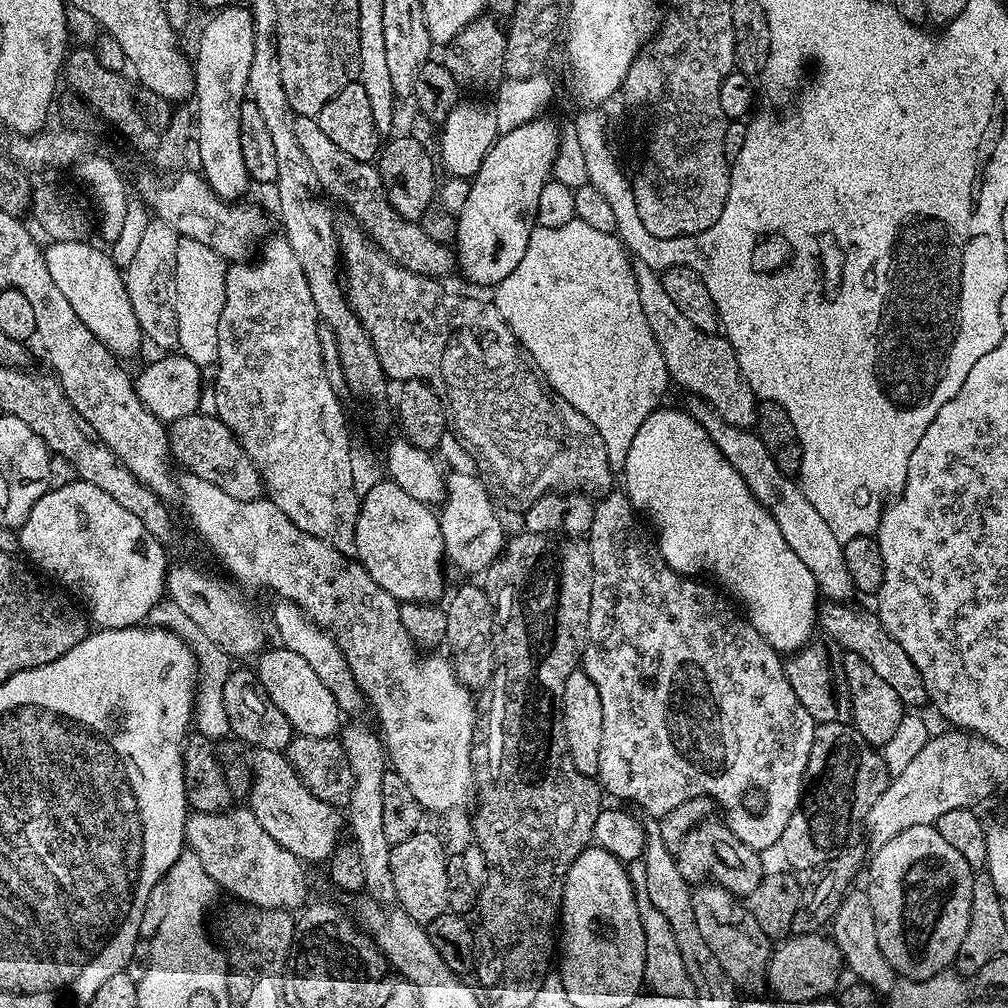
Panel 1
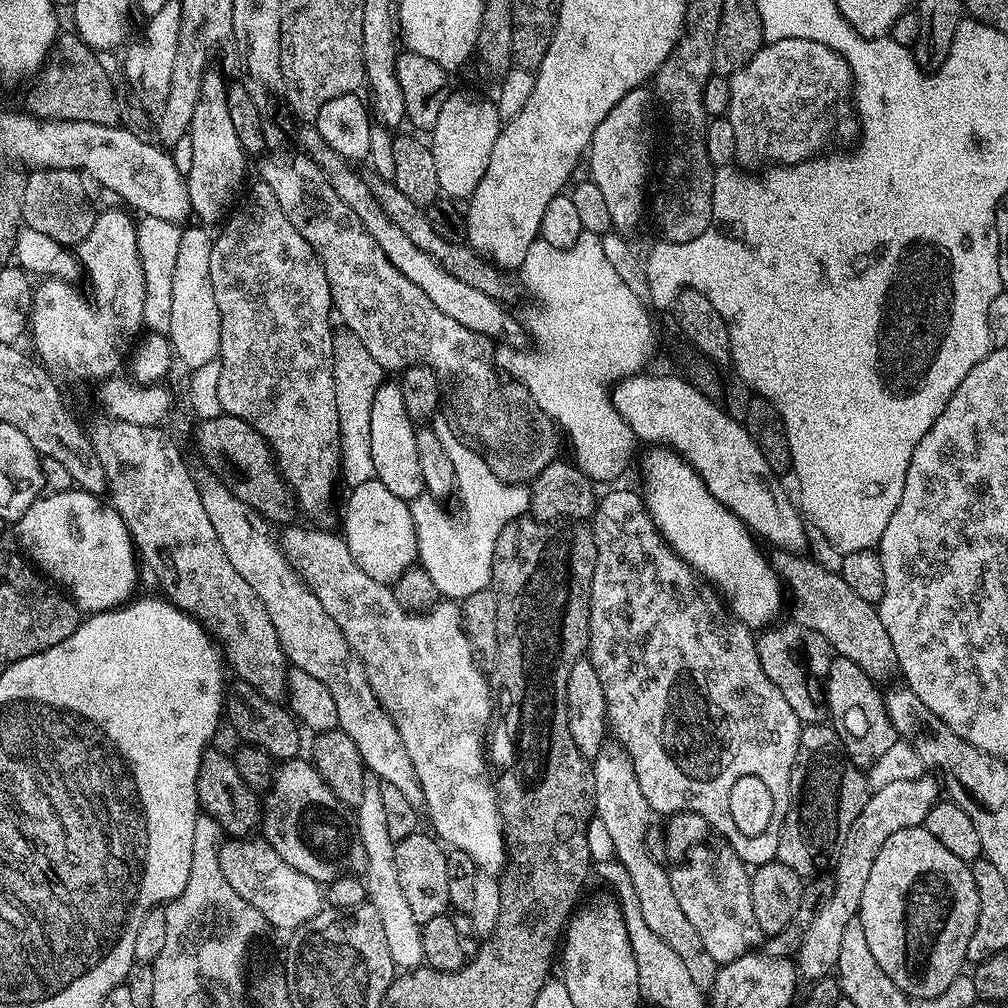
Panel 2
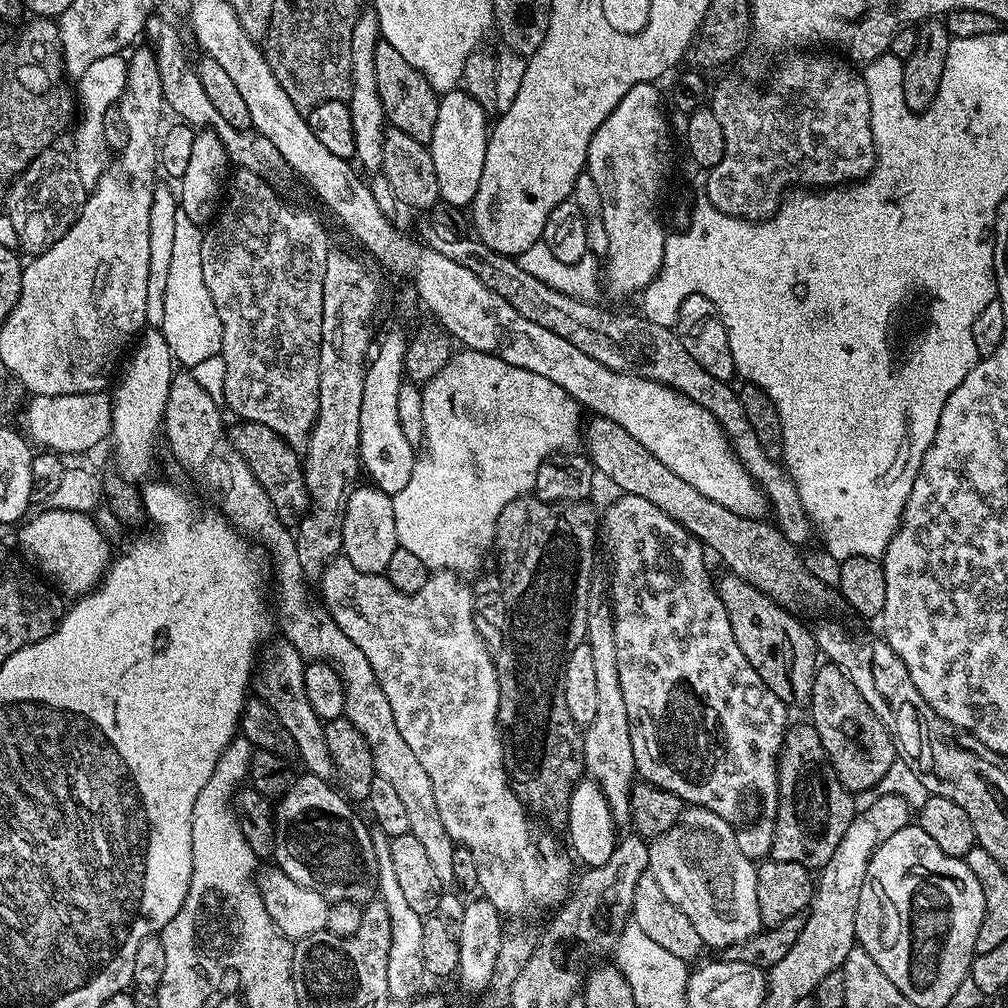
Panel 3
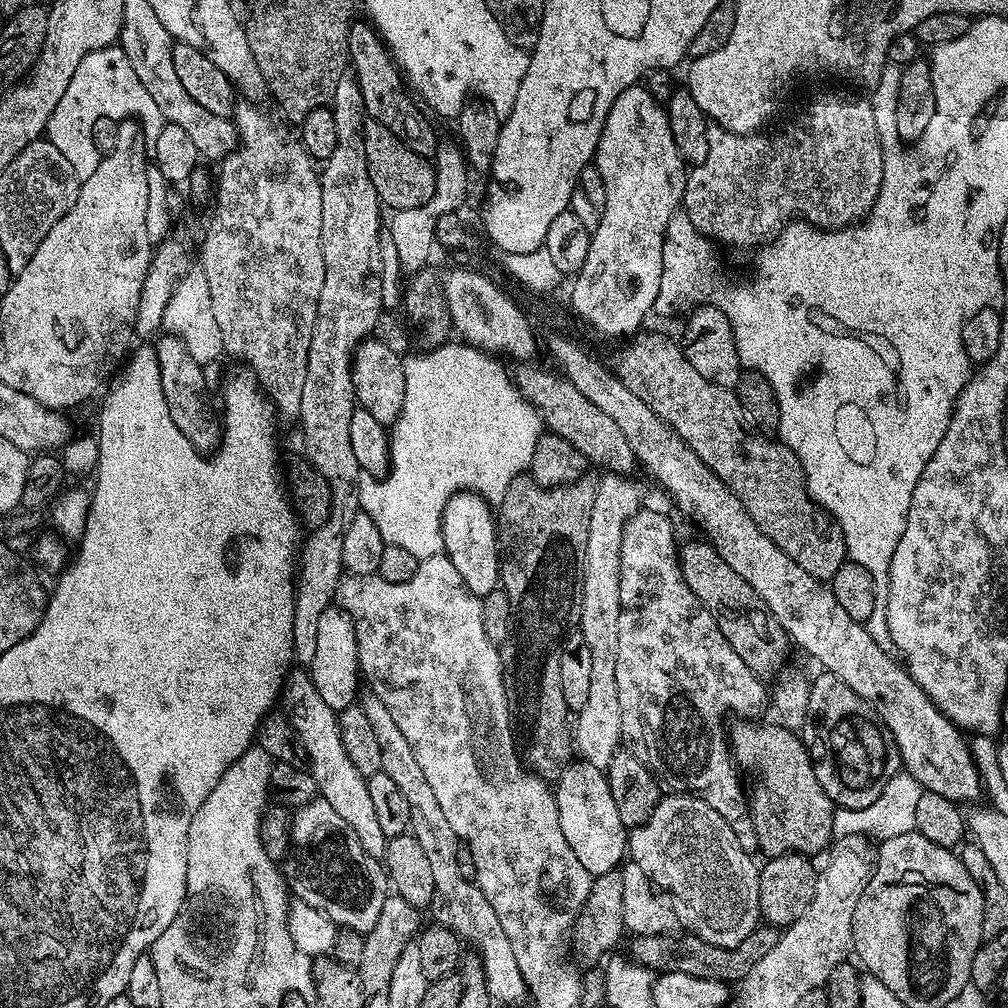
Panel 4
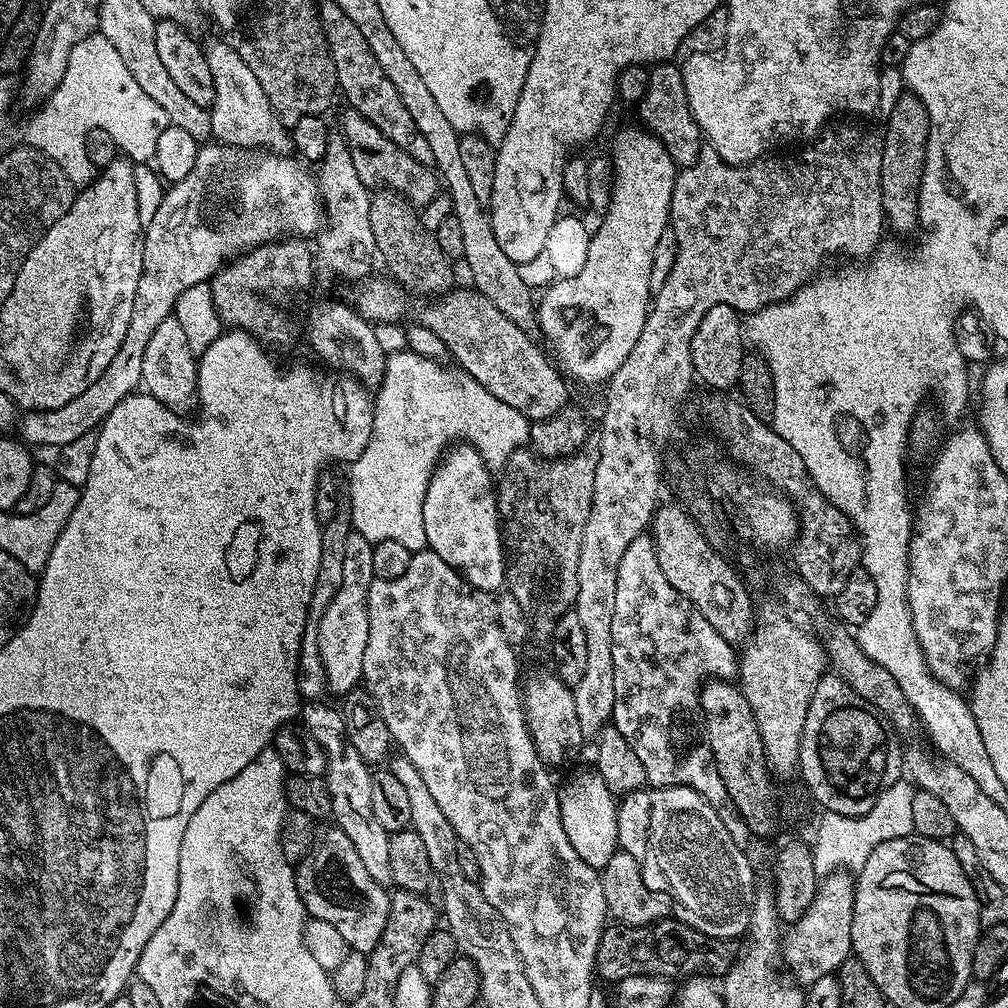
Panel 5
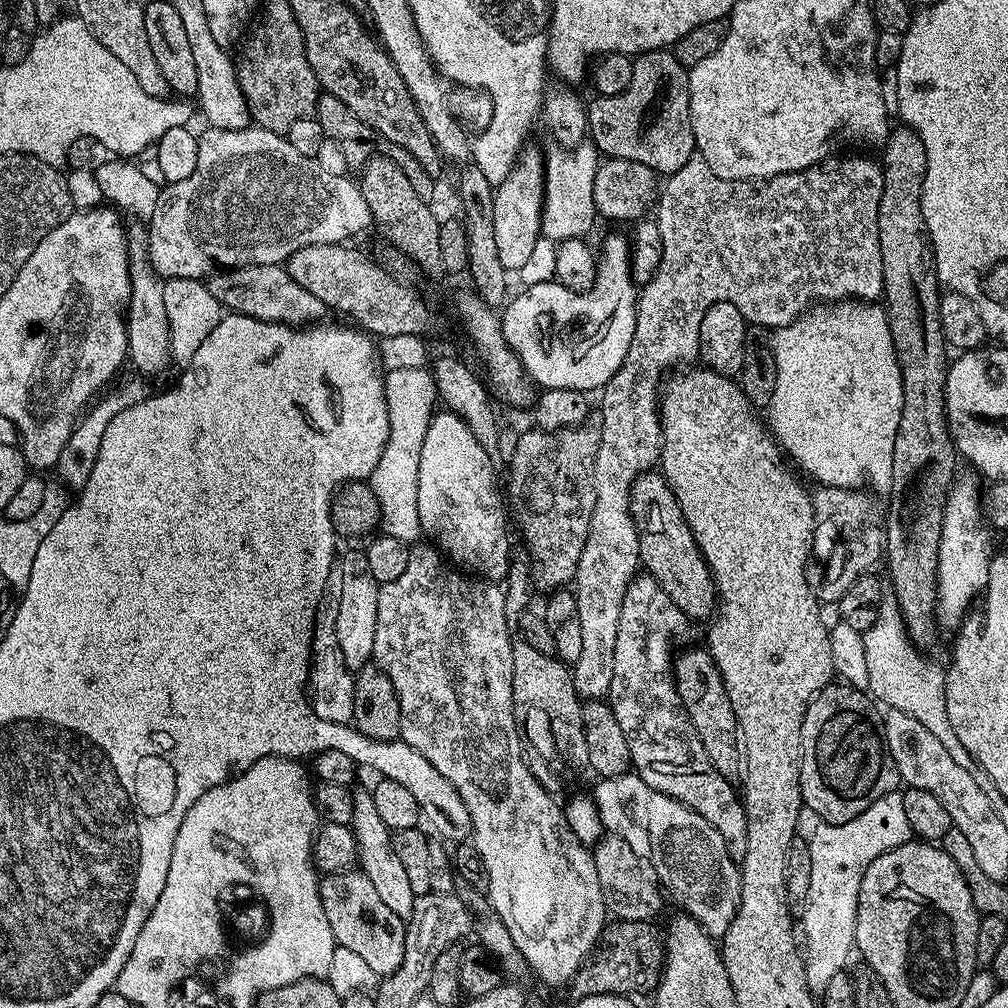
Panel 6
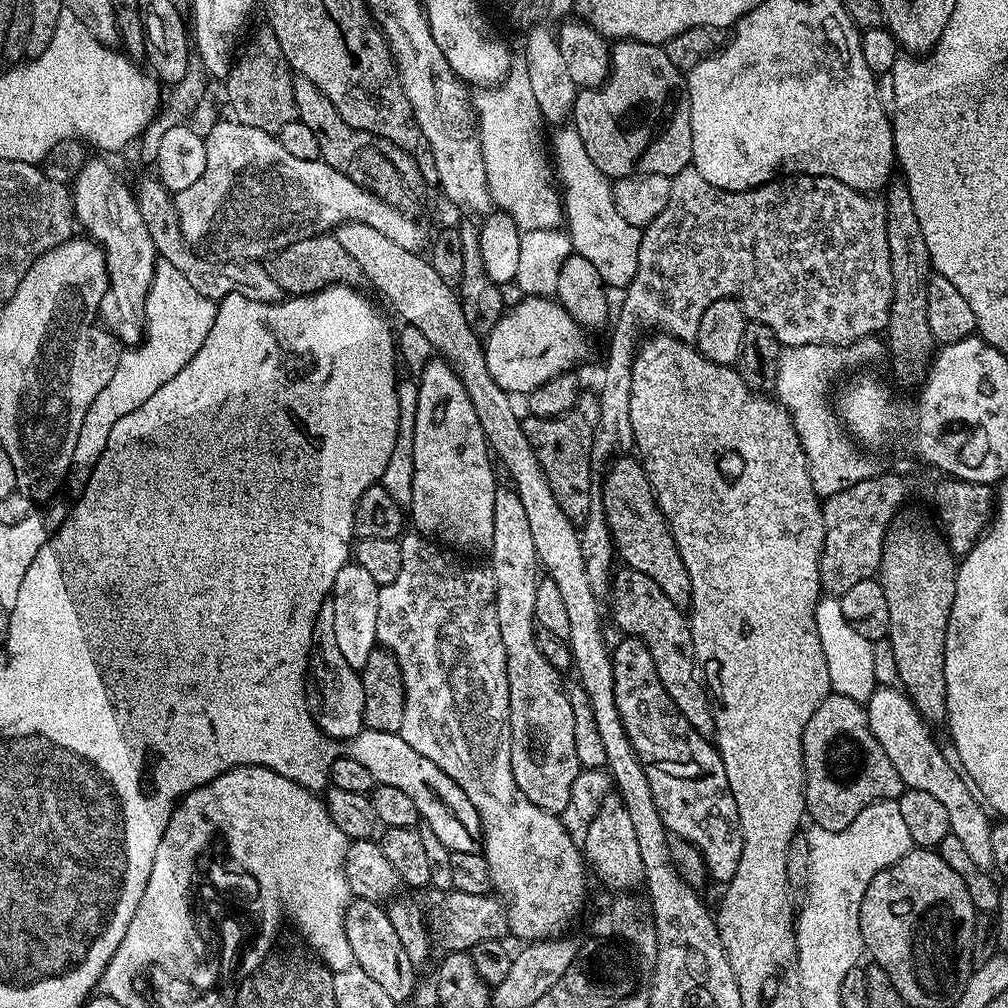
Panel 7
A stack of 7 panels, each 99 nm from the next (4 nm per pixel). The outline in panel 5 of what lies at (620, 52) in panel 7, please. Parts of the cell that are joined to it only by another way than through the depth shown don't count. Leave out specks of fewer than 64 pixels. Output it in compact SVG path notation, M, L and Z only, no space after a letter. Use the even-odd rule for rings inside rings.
M661 62L651 65L648 88L638 103L638 109L640 109L639 123L659 138L677 166L688 168L700 157L702 147L700 127L686 98L686 82L679 63Z

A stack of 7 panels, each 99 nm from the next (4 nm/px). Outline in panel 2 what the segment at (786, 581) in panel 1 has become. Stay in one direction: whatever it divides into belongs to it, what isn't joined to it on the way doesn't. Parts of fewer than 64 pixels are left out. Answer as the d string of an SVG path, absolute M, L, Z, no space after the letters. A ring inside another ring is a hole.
M652 446L647 451L644 461L640 464L640 472L644 475L642 495L660 537L695 572L700 573L709 584L719 589L732 615L737 616L747 628L763 630L769 627L780 612L782 581L776 569L773 568L771 559L766 555L766 552L764 556L763 550L759 548L761 545L752 529L743 524L718 498L714 498L714 494L710 494L710 490L706 490L700 475L683 458L677 456L671 448Z

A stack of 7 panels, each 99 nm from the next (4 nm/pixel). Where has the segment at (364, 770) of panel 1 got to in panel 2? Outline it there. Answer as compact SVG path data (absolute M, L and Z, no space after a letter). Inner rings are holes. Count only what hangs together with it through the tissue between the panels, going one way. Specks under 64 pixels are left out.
M373 776L365 777L363 798L354 810L356 825L362 846L366 849L367 866L362 873L364 888L367 891L367 903L374 906L381 917L385 930L386 946L390 949L393 965L403 971L411 971L423 963L421 925L416 923L406 898L403 897L402 886L399 885L398 872L394 865L395 840L390 838L387 831L386 813L381 798L381 783Z

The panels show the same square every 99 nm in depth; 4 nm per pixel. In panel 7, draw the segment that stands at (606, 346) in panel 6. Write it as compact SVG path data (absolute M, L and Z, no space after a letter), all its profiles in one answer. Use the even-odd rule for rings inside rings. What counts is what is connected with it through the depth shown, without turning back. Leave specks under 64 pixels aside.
M524 296L516 305L509 307L504 316L490 330L490 334L483 341L486 370L490 370L490 378L509 394L527 394L533 392L542 382L550 382L563 372L571 372L576 363L588 352L588 340L584 336L579 322L568 313L555 299L547 296Z

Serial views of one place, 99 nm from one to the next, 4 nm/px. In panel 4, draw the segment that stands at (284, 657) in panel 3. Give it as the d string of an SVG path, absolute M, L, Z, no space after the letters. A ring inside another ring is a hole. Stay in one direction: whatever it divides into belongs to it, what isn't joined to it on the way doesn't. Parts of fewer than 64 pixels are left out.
M304 670L289 671L278 700L281 705L284 703L283 714L290 722L290 726L294 726L306 750L307 767L311 771L314 782L317 783L319 799L330 802L335 812L349 823L354 834L358 834L358 842L362 842L362 850L366 850L366 854L377 858L383 857L389 837L382 834L382 826L374 815L366 777L358 770L358 766L354 766L354 762L350 762L350 754L346 754L346 746L342 746L338 713L330 710L329 704L318 695L311 675Z

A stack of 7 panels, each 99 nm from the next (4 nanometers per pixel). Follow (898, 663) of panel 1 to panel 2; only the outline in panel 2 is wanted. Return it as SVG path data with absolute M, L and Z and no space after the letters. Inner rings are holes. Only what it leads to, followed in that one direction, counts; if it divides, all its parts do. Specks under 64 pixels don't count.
M776 550L770 559L787 595L788 592L792 595L791 619L795 623L822 634L824 644L832 647L836 656L850 658L850 662L862 666L868 676L881 678L897 671L894 646L890 634L886 634L886 626L882 626L879 607L858 598L858 594L846 586L839 571L832 569L831 572L811 560L808 554L799 552Z

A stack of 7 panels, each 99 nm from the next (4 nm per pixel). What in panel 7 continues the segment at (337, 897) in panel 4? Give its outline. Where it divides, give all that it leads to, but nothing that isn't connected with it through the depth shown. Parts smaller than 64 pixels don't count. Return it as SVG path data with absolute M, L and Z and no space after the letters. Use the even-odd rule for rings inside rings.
M353 899L344 912L344 925L346 926L346 938L350 941L350 950L355 967L366 970L374 982L382 985L382 990L390 994L397 1002L404 1002L412 996L416 988L417 965L406 958L406 949L402 941L394 931L387 911L381 905L369 900Z

